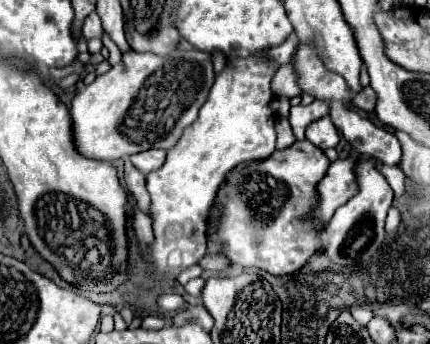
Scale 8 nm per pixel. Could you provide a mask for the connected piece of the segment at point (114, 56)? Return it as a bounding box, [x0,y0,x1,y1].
[102,32,122,66]

